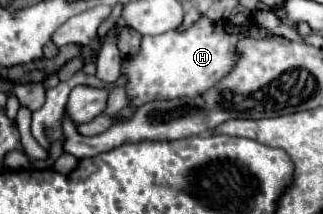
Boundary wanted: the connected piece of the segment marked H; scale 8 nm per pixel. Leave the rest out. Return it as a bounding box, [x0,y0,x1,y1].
[122,18,270,106]

